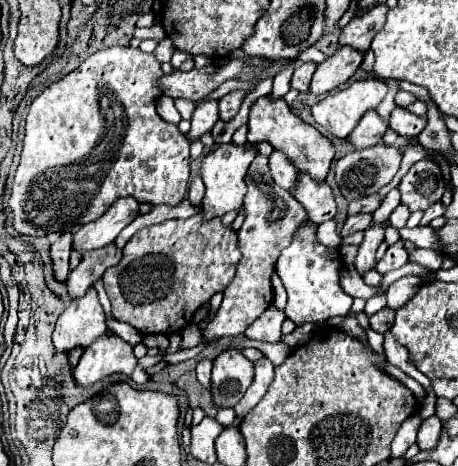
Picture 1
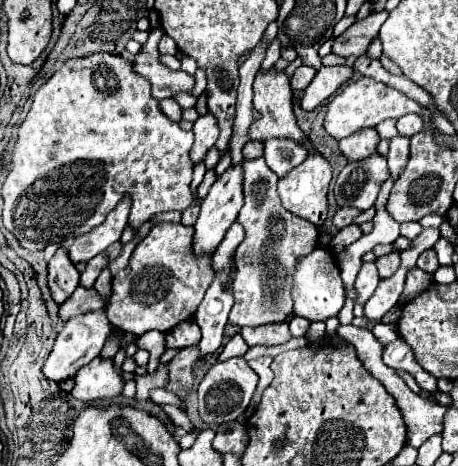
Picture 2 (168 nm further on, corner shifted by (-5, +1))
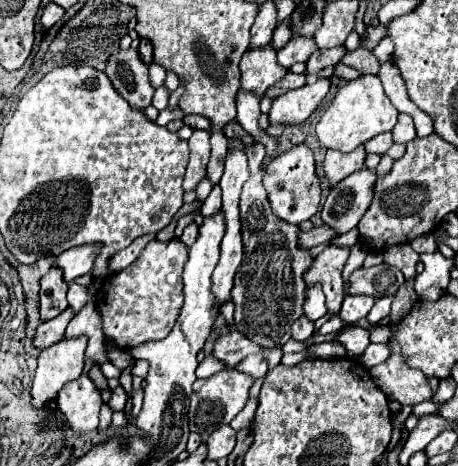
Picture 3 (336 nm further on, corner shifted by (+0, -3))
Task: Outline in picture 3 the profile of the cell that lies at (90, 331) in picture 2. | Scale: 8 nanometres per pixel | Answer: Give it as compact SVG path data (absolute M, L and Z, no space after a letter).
M77 336L59 340L57 344L41 350L31 386L35 408L41 408L49 398L55 398L67 382L81 376L85 366L85 348L87 336Z

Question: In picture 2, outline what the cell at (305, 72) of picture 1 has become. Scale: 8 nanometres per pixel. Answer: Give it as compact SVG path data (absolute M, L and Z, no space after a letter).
M302 64L300 68L296 68L296 72L294 72L292 78L290 78L290 86L292 86L292 90L304 90L304 88L312 82L314 74L316 74L316 70L314 70L312 66Z

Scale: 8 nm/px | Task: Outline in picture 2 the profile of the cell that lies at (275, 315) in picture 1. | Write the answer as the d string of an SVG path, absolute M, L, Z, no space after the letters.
M268 324L258 328L242 328L242 338L248 346L278 346L286 344L292 336L288 324Z

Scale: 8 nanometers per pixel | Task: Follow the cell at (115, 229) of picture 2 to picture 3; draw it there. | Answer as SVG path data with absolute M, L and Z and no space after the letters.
M85 244L85 246L69 248L57 256L55 264L61 266L63 278L67 282L71 282L77 276L89 274L93 270L93 264L95 264L95 258L99 256L99 252L101 252L101 244Z

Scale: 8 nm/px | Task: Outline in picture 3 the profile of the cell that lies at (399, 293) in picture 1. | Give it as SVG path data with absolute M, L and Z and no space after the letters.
M395 244L395 246L389 246L383 250L383 260L387 264L393 264L397 266L405 280L411 280L417 276L415 272L415 264L419 262L419 254L409 246L409 244Z

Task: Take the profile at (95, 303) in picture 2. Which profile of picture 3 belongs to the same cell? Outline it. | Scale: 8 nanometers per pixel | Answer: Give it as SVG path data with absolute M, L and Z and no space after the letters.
M67 308L59 316L55 316L53 320L41 322L39 328L37 328L37 334L35 334L35 342L33 344L43 350L49 344L55 344L57 340L61 340L65 336L65 328L73 320L73 316L75 316L75 312L71 308Z

